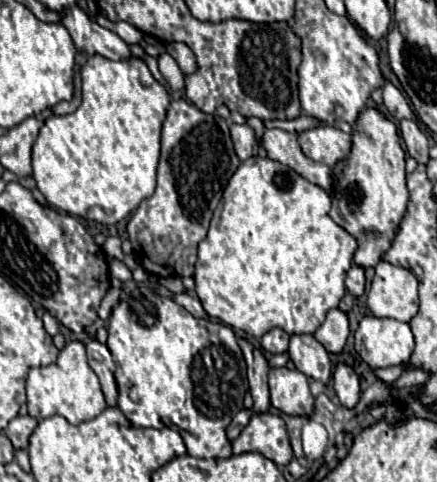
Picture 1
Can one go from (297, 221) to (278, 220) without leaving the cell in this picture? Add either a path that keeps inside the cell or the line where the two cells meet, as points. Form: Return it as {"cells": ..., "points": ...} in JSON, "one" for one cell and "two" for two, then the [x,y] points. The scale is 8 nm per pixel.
{"cells":"one","points":[[290,231]]}

